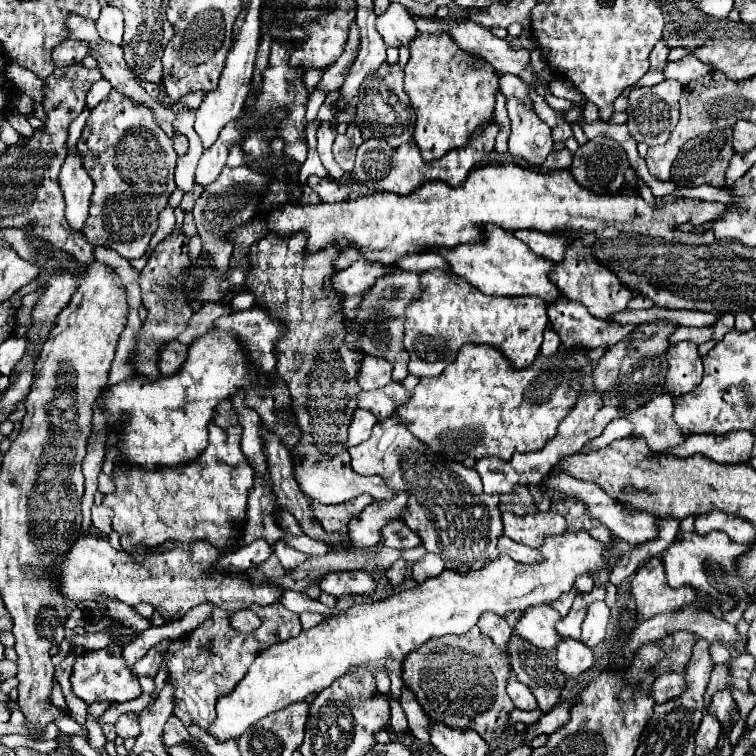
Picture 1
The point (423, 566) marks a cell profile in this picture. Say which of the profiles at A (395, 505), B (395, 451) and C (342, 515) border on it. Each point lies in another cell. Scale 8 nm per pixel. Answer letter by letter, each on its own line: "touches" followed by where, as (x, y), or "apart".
A: apart
B: touches (440, 556)
C: apart

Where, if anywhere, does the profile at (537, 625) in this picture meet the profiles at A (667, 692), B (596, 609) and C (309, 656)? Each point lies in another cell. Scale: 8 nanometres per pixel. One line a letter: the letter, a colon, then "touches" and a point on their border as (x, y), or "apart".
A: apart
B: apart
C: touches (538, 604)

